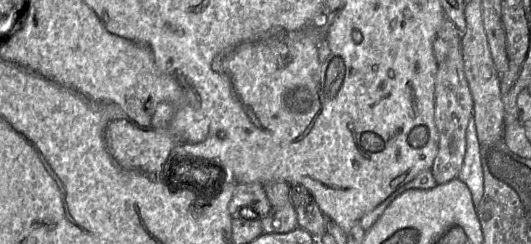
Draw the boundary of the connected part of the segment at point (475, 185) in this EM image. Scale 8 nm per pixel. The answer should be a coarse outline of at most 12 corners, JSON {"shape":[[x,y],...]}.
{"shape":[[473,113],[466,129],[466,153],[458,178],[477,207],[484,173]]}

